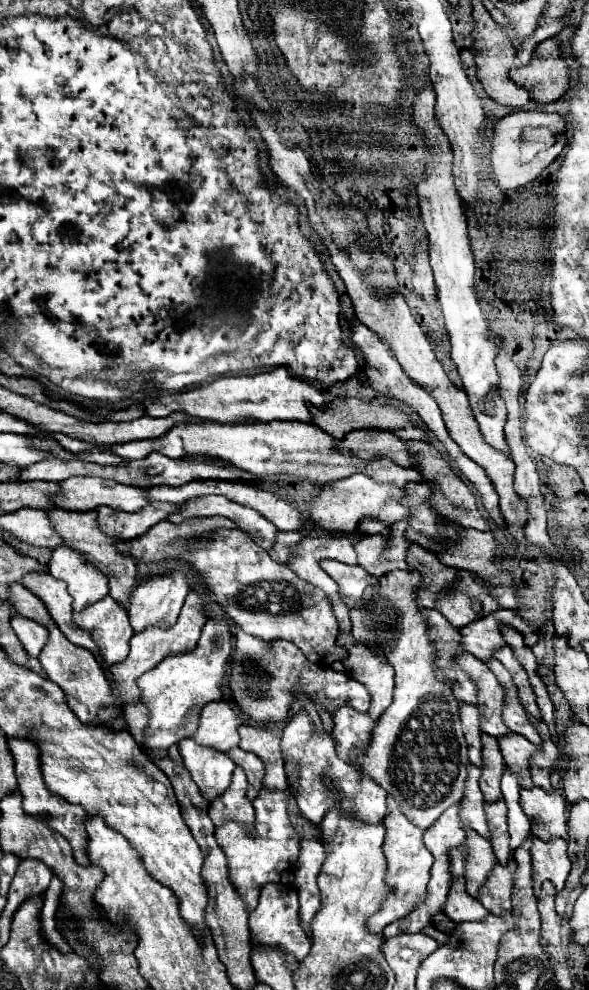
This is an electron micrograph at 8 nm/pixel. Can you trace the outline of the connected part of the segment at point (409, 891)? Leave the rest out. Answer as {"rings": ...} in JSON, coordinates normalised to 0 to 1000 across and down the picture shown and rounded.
{"rings":[[[659,806],[659,820],[649,828],[649,832],[655,834],[655,844],[652,844],[652,865],[655,865],[655,893],[666,897],[666,901],[652,907],[649,917],[625,927],[625,939],[632,943],[649,943],[649,939],[689,925],[710,911],[716,911],[716,907],[723,905],[723,893],[730,887],[730,875],[737,871],[733,863],[723,859],[723,855],[716,853],[716,838],[710,838],[710,834],[703,834],[693,826],[686,826],[686,822],[676,818],[669,806]]]}

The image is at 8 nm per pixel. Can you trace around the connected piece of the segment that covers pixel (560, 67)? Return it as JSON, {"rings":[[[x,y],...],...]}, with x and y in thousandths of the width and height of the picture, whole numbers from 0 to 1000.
{"rings":[[[930,38],[907,51],[900,65],[866,71],[866,81],[893,89],[907,103],[941,103],[964,91],[964,67],[947,48],[951,42]]]}

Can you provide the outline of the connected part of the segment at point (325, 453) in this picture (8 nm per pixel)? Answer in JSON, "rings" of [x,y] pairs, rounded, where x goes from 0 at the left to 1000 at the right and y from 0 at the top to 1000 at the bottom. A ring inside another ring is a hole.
{"rings":[[[455,426],[455,428],[316,428],[295,430],[282,442],[261,442],[248,446],[214,446],[207,451],[183,451],[200,461],[214,465],[238,465],[258,457],[275,457],[285,463],[370,463],[390,467],[424,479],[438,481],[465,481],[465,479],[489,479],[503,485],[523,485],[530,489],[557,489],[581,483],[598,481],[601,477],[615,477],[628,481],[635,487],[669,489],[686,493],[689,487],[716,487],[716,479],[706,473],[679,473],[655,463],[642,463],[635,467],[615,467],[601,461],[584,461],[570,455],[570,444],[547,436],[540,430],[523,426]]]}

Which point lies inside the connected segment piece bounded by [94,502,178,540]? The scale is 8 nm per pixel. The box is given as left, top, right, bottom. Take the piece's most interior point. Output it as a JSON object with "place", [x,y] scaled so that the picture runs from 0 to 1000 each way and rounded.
{"place":[214,530]}

